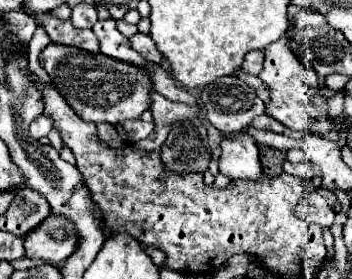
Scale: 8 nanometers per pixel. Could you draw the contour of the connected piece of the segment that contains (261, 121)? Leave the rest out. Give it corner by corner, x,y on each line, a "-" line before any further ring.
258,115
258,117
252,121
250,127
254,127
254,129
264,129
264,131
272,131
272,133
282,133
282,131
284,131
284,125
280,125
276,119
272,119
272,117
268,117
268,115

